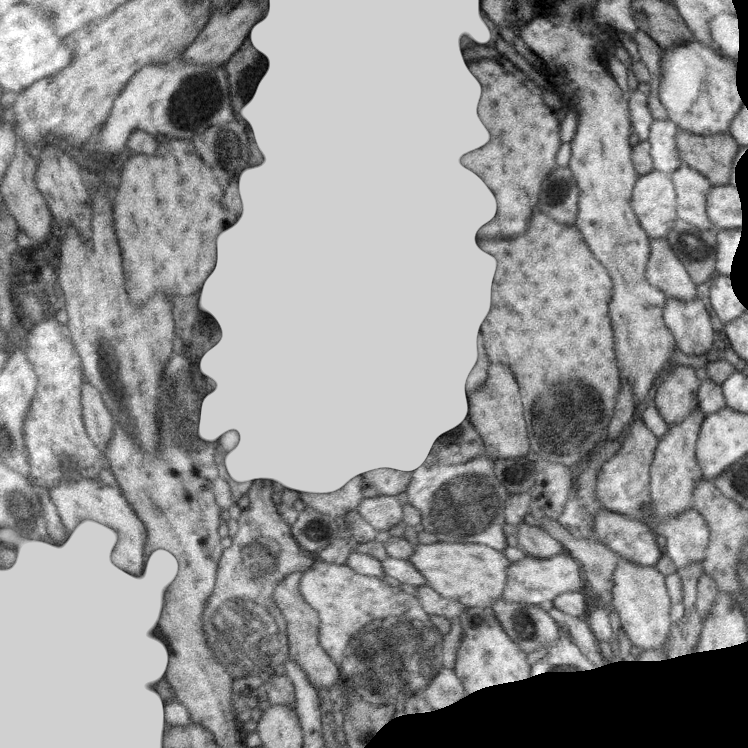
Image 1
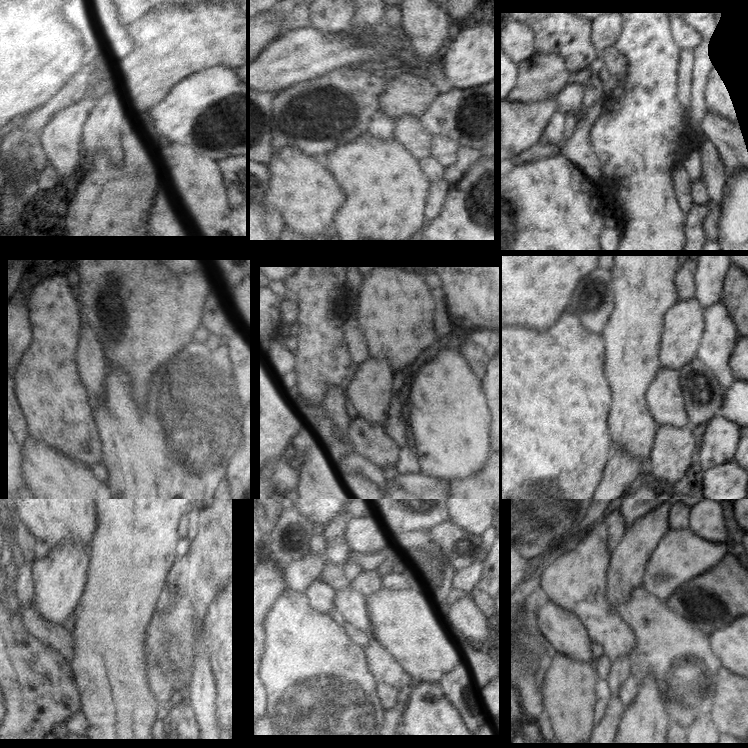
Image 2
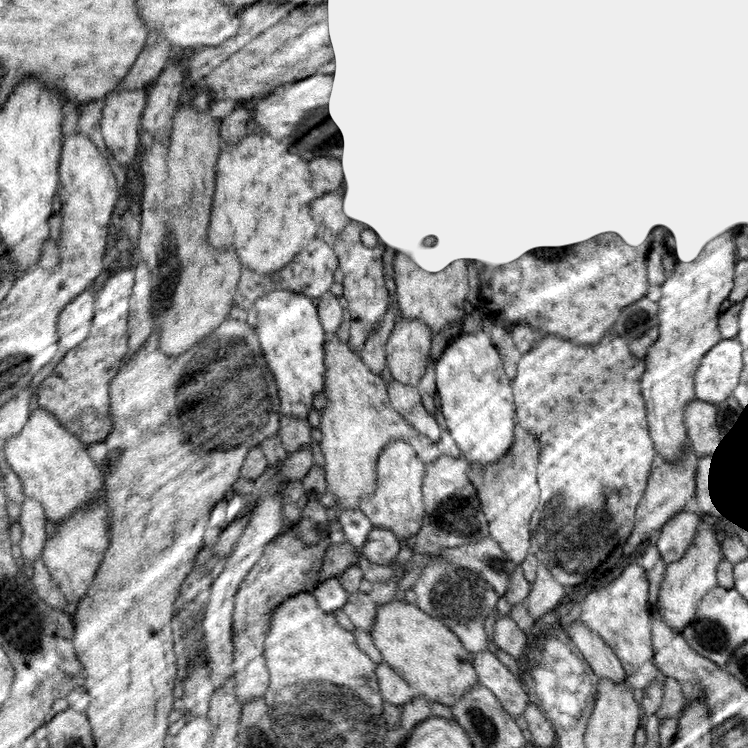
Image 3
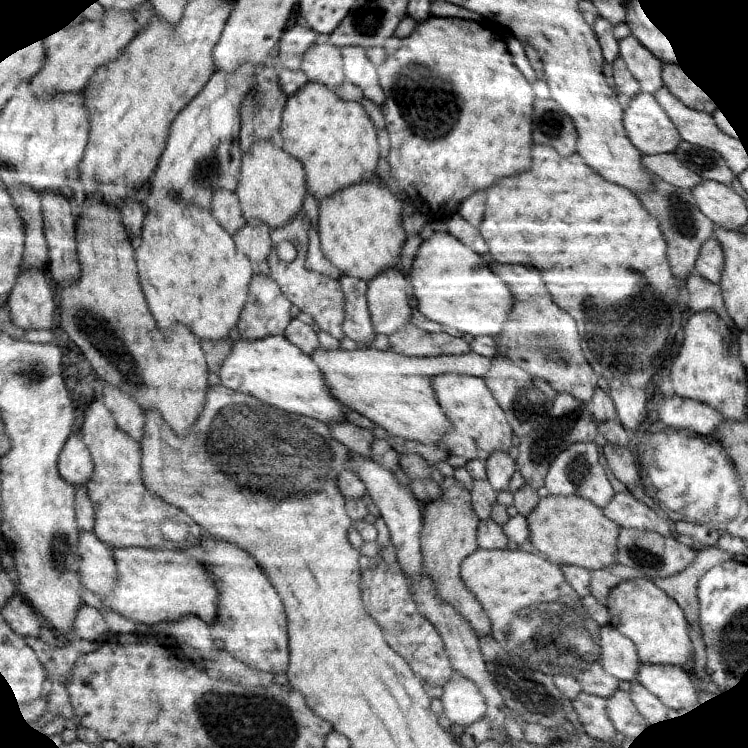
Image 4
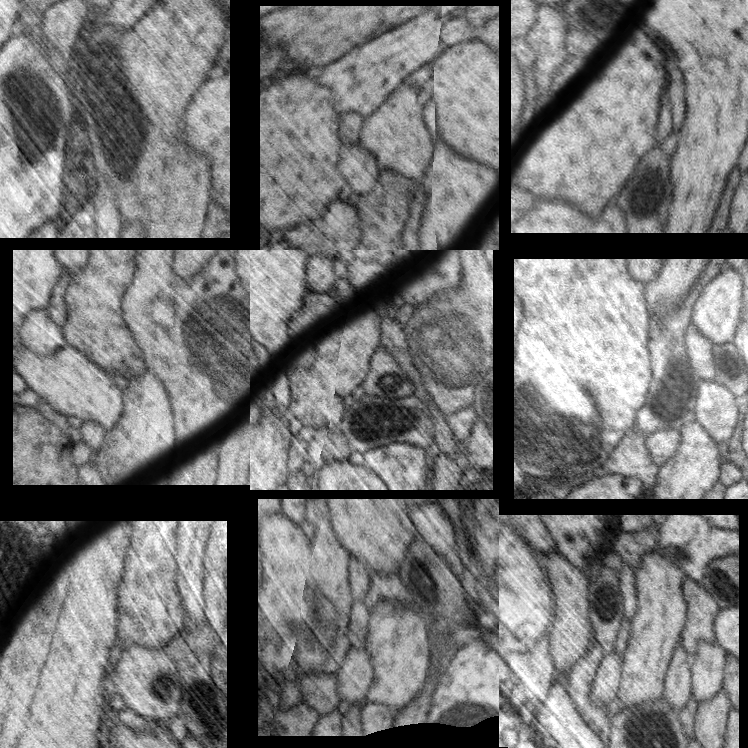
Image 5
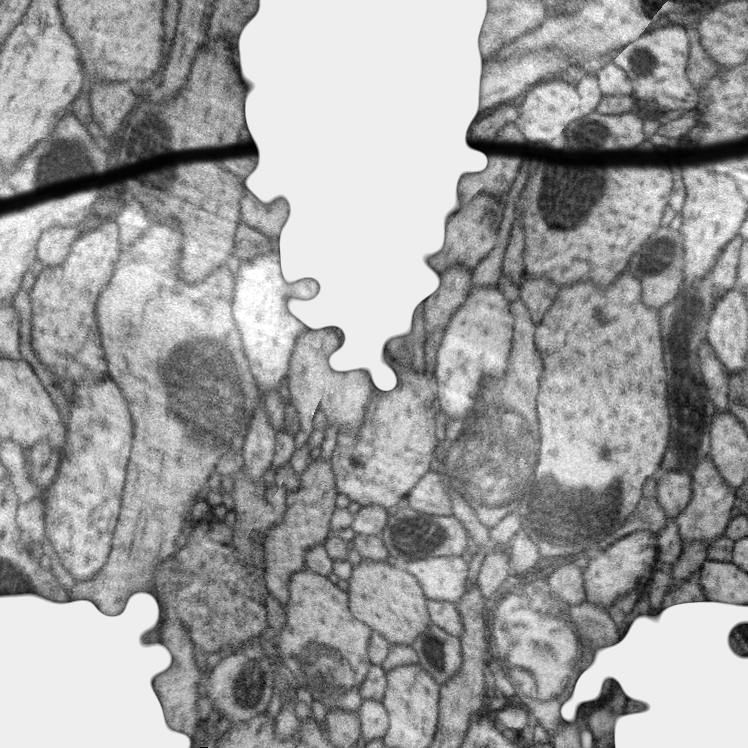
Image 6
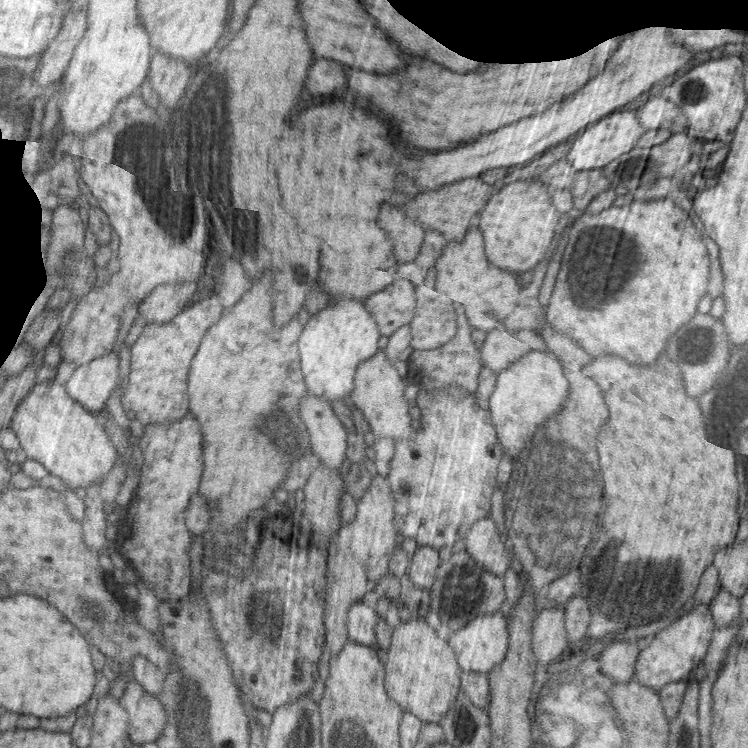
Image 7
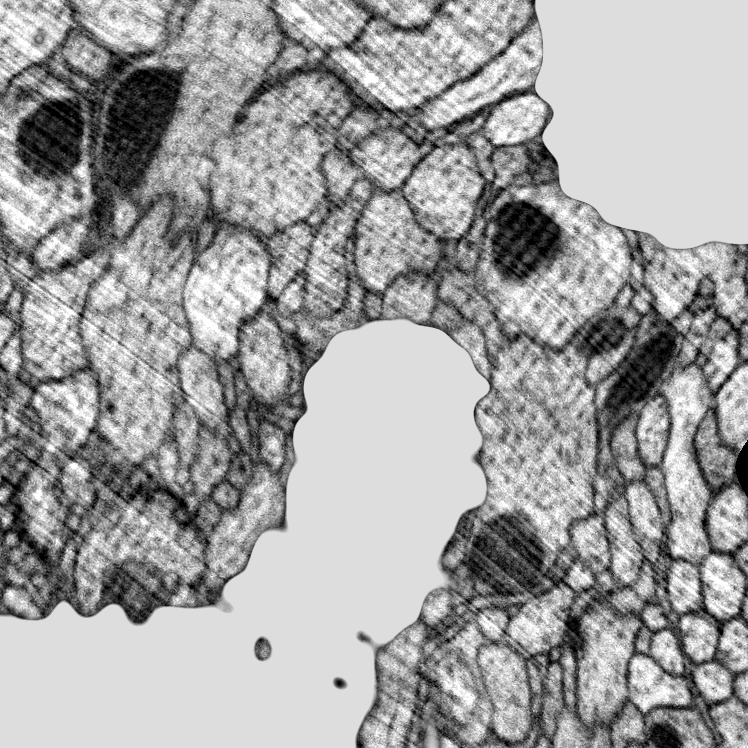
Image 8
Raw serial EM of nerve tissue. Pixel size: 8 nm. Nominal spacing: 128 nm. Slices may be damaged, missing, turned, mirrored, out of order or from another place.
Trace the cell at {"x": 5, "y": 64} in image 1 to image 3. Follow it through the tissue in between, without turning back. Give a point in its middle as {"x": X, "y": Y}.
{"x": 185, "y": 8}

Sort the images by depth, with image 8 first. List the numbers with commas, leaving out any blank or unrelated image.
8, 7, 6, 5, 4, 3, 2, 1

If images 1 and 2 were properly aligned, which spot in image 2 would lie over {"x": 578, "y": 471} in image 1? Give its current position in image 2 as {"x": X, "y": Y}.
{"x": 537, "y": 568}

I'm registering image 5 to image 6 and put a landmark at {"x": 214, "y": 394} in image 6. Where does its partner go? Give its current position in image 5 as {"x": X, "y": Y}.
{"x": 236, "y": 345}

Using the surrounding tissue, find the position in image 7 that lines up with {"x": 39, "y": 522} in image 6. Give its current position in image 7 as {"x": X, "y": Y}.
{"x": 109, "y": 555}

